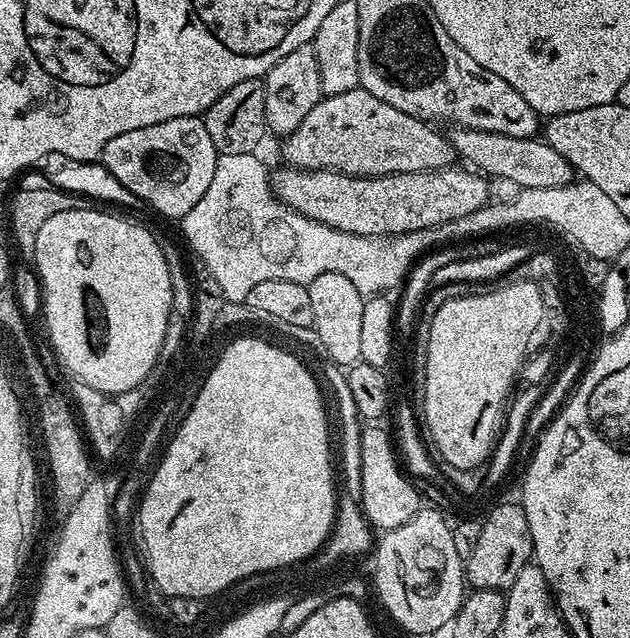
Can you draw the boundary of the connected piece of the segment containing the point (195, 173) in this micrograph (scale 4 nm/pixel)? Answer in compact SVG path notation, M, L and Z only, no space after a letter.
M183 116L154 126L142 126L138 130L126 130L126 134L110 138L99 159L118 182L136 195L137 201L145 200L154 211L164 216L182 218L210 187L217 155L210 134L206 134L203 119Z

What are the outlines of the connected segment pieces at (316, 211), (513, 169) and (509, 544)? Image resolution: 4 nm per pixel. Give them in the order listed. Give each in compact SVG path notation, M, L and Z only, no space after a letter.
M291 166L281 169L276 172L274 170L270 176L270 187L277 199L295 212L302 213L304 217L322 222L332 229L359 236L387 238L401 236L404 232L417 232L423 228L438 226L442 222L457 220L462 218L462 214L479 212L490 200L489 181L464 166L439 168L433 172L399 172L393 176L348 176L336 171L299 169Z
M453 127L450 139L457 157L470 165L477 173L485 177L497 176L500 180L509 180L517 184L517 189L523 190L554 190L573 183L574 169L554 146L550 146L542 138L510 138L504 134L470 130L469 128Z
M519 503L500 504L497 508L492 508L488 512L488 517L483 517L478 542L474 545L474 550L466 557L466 580L473 589L489 588L495 592L507 590L518 578L518 570L526 566L533 559L532 539L530 538L530 522L526 522L526 514Z

